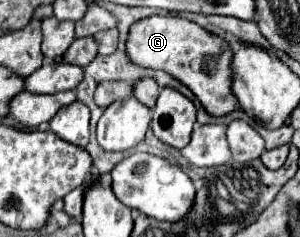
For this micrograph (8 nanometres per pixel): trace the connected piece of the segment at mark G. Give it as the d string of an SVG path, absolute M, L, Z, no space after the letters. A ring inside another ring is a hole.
M151 16L135 22L127 36L127 56L135 66L163 70L183 82L211 116L225 116L237 106L237 98L231 94L231 46L191 20ZM197 58L199 66L195 66Z

